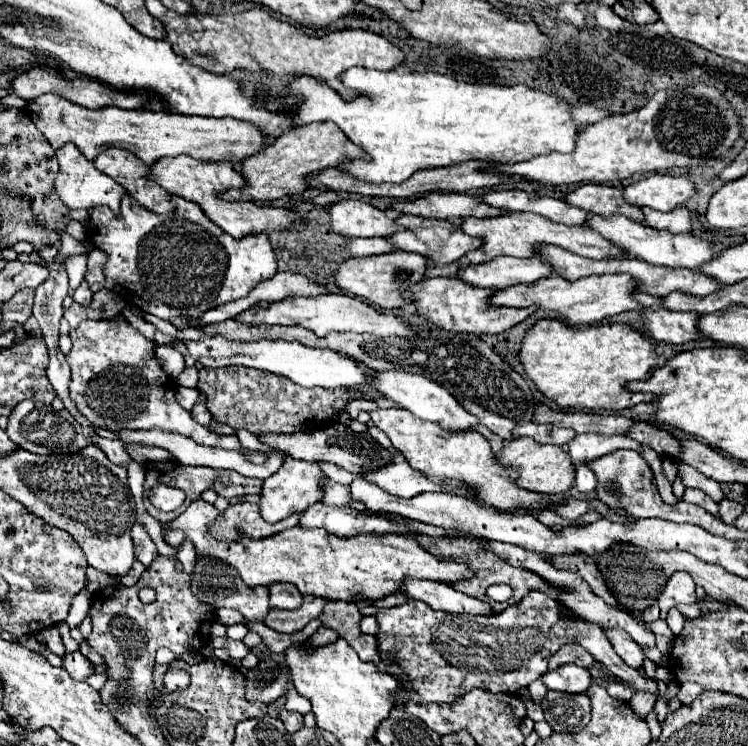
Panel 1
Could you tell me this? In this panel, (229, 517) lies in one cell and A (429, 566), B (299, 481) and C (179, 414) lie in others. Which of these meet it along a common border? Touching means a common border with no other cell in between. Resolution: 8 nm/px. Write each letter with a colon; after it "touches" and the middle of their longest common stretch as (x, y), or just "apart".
A: touches (244, 532)
B: touches (275, 521)
C: apart

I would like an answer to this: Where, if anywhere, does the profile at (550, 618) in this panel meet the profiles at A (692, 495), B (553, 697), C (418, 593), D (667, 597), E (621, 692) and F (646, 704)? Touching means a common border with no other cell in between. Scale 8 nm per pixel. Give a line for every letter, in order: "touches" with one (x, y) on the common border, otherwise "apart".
A: apart
B: apart
C: touches (446, 610)
D: apart
E: touches (627, 685)
F: touches (646, 692)

